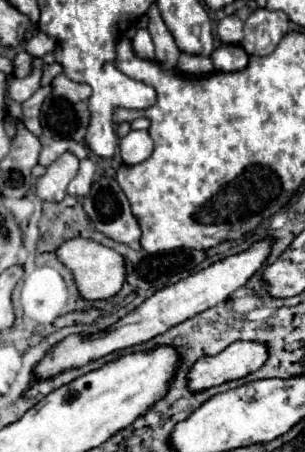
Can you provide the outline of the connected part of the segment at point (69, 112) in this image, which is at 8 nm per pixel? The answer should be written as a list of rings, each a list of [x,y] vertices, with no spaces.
[[[65,74],[53,78],[53,92],[41,106],[43,130],[53,138],[83,142],[89,126],[91,86],[69,80]]]

